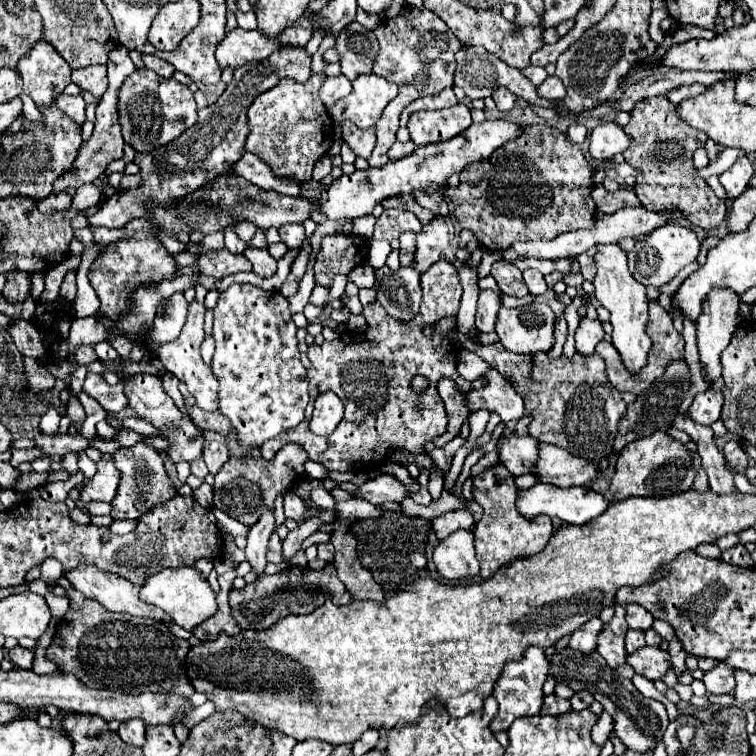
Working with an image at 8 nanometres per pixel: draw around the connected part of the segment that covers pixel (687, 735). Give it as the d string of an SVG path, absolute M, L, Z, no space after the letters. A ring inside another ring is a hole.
M683 725L683 727L677 731L677 737L679 737L679 741L683 743L683 751L681 751L681 755L683 755L685 749L691 745L693 735L695 735L695 727L693 727L693 725Z

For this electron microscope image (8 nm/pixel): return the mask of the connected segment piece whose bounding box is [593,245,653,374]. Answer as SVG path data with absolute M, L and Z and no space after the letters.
M599 245L595 253L595 299L611 313L611 325L613 325L613 345L619 353L622 363L631 374L637 374L647 364L647 357L653 343L647 335L645 327L649 321L647 313L647 297L645 287L637 283L631 273L627 271L627 253L617 245Z

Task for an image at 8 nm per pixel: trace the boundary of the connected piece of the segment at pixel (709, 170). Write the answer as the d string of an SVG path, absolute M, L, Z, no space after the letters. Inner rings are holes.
M725 148L716 162L707 165L703 169L697 169L697 173L703 179L707 179L711 175L719 176L729 169L741 155L746 155L746 153L737 148Z

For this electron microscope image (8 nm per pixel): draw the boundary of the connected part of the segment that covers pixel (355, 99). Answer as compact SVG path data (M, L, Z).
M363 73L353 81L353 91L333 105L331 117L337 123L351 121L359 129L373 127L389 101L395 99L395 95L395 83L389 83L375 73Z

